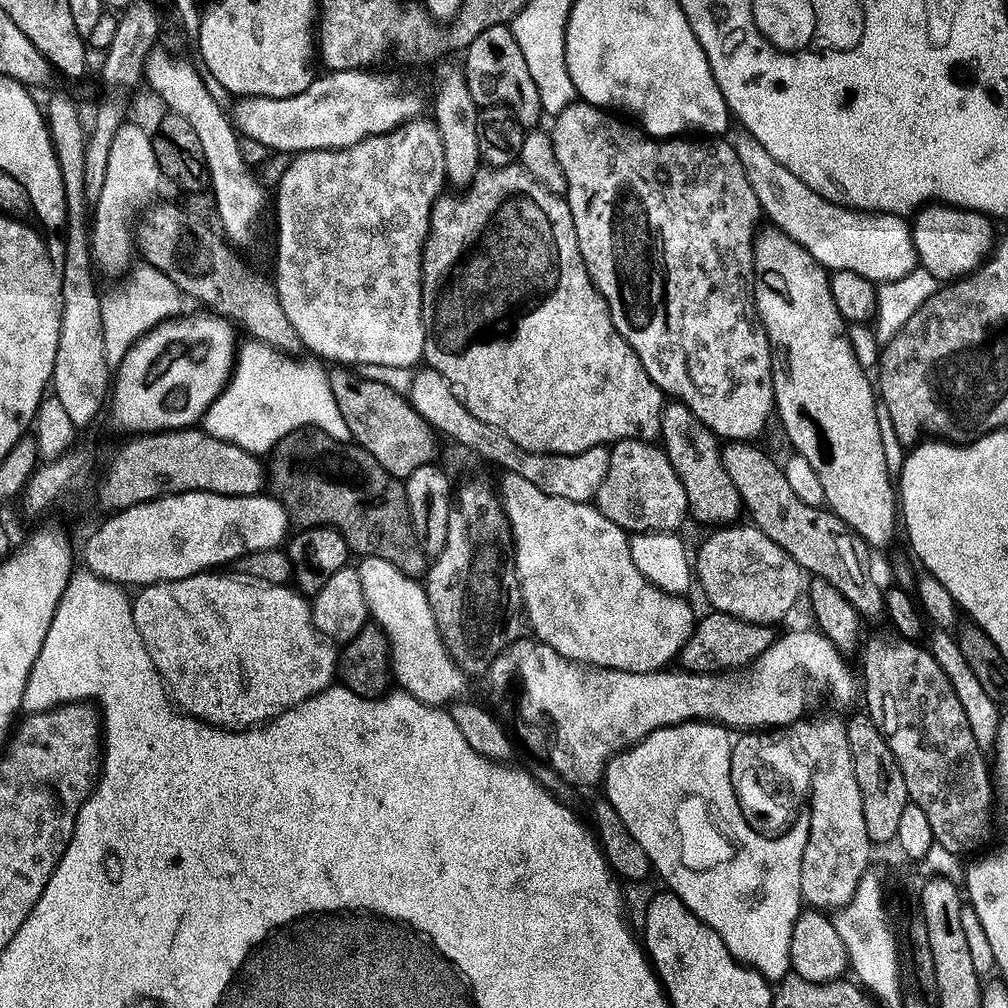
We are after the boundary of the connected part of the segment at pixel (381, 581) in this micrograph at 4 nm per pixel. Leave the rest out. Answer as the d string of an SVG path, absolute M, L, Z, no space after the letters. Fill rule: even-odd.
M365 556L359 562L362 594L366 594L369 617L388 639L395 683L423 704L448 706L459 701L466 674L442 642L423 583L415 576L402 574L398 566L381 556Z

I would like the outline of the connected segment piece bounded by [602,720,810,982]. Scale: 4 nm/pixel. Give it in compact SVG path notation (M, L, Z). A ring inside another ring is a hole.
M687 720L687 722L685 722L685 723L684 723L684 724L672 724L672 725L671 725L671 726L670 726L670 727L668 727L668 728L659 728L659 729L658 729L658 730L654 730L654 731L653 731L653 732L651 732L651 733L650 733L650 735L648 735L648 736L644 736L644 737L642 737L642 738L641 738L641 740L640 740L640 741L638 741L638 742L637 742L637 743L636 743L636 744L632 744L632 745L631 745L631 746L630 746L630 747L628 747L628 748L626 748L626 749L624 749L624 751L623 751L623 752L617 752L617 753L616 753L616 755L614 755L614 756L611 756L611 758L610 758L610 759L609 759L609 760L608 760L608 765L607 765L607 766L606 766L606 767L604 767L604 774L603 774L603 777L602 777L602 789L603 789L603 788L604 788L604 792L602 792L602 796L603 796L603 799L605 799L605 800L608 800L608 801L609 801L609 802L610 802L610 806L614 806L614 810L618 810L618 818L622 818L622 822L623 822L623 823L624 823L624 824L625 824L625 825L626 825L626 830L630 830L630 834L634 834L634 839L636 839L636 840L637 840L637 841L638 841L638 846L642 846L642 850L646 850L646 858L647 858L647 859L648 859L648 863L649 863L649 865L651 865L651 867L652 867L652 868L653 868L653 869L654 869L654 872L655 872L655 875L656 875L656 872L657 872L657 874L658 874L658 875L660 875L660 876L661 876L661 878L662 878L662 879L664 879L664 880L665 880L665 882L666 882L666 883L668 883L668 884L665 884L665 885L666 885L666 888L667 888L667 891L670 891L670 892L675 892L675 894L676 894L676 897L678 897L678 899L679 899L679 900L680 900L680 901L682 901L682 903L683 903L683 904L684 904L684 905L685 905L685 906L686 906L686 907L687 907L687 908L688 908L688 909L690 909L690 910L691 910L691 911L692 911L692 912L693 912L693 914L695 914L695 915L696 915L696 916L697 916L697 917L698 917L698 919L700 919L700 920L701 920L701 921L702 921L702 922L703 922L703 923L704 923L704 924L705 924L705 925L706 925L706 926L710 926L710 927L711 927L711 928L713 928L713 929L714 929L714 930L715 930L715 931L716 931L716 932L717 932L717 933L718 933L718 935L720 935L720 937L721 937L721 938L722 938L722 942L723 942L723 943L724 943L724 945L725 945L725 946L727 946L727 948L728 948L728 953L729 953L729 954L730 954L730 955L732 955L732 959L734 959L734 960L739 960L739 961L740 961L740 963L741 963L741 964L746 964L746 965L748 965L748 967L749 967L749 968L752 968L752 969L754 969L754 970L755 970L755 971L756 971L756 972L761 972L761 974L762 974L762 975L764 975L764 979L765 979L765 980L767 980L767 981L769 981L769 982L779 982L779 981L781 981L781 980L783 980L783 979L784 979L784 977L785 977L785 976L787 976L787 975L789 975L789 972L790 972L790 969L791 969L791 967L792 967L792 959L791 959L791 958L790 958L790 938L791 938L791 937L792 937L792 931L793 931L793 930L794 930L794 922L795 922L795 921L796 921L796 919L798 919L798 917L800 917L800 913L801 913L801 911L802 911L802 897L801 897L801 895L800 895L800 891L801 891L801 890L802 890L802 850L806 850L806 842L807 842L807 841L808 841L808 831L809 831L809 830L810 830L810 818L809 818L809 817L807 817L807 818L805 818L805 819L804 819L804 820L800 820L800 824L796 824L796 829L794 829L794 830L793 830L793 831L792 831L792 832L788 832L788 836L784 836L784 840L775 840L775 841L774 841L774 843L772 843L772 844L768 844L768 840L760 840L760 836L752 836L752 832L748 832L748 828L744 828L744 820L740 820L740 812L736 812L736 799L735 799L735 798L734 798L734 797L733 797L733 794L732 794L732 791L731 791L731 790L730 790L730 789L729 789L729 788L728 788L728 735L729 735L729 734L730 734L730 732L729 732L729 729L727 729L727 728L725 728L725 727L724 727L724 725L722 725L722 724L717 724L717 723L715 723L715 722L709 722L709 721L707 721L707 720ZM682 784L688 784L688 786L686 786L686 788L690 788L690 790L696 790L696 794L702 794L702 796L712 796L712 800L676 800L676 798L678 798L678 794L680 794L680 792L682 792L682 790L684 790L684 786L682 786Z

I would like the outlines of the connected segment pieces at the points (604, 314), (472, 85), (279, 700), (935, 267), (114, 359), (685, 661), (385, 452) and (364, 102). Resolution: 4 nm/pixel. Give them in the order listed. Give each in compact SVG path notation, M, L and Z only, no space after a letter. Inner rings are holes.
M517 162L515 164L507 164L501 168L493 168L491 170L477 171L476 177L472 179L471 184L463 189L464 196L448 196L449 194L441 194L432 204L432 217L430 218L430 226L428 228L428 239L424 241L424 285L422 286L422 322L424 323L424 354L423 363L427 367L433 368L438 374L442 374L442 378L446 378L453 389L462 397L464 405L467 406L468 412L474 414L474 418L478 418L482 422L486 422L494 430L498 430L502 434L506 434L506 438L510 438L510 442L514 442L524 452L535 452L542 456L554 455L577 455L597 446L611 446L617 440L647 440L649 442L657 439L660 431L660 423L662 422L662 410L666 403L666 397L657 384L652 381L650 374L646 374L646 370L642 366L642 362L638 358L638 354L626 342L626 338L622 338L618 334L618 330L614 326L614 322L610 318L610 310L608 304L602 298L602 294L594 286L594 282L590 278L590 274L586 270L586 266L582 262L582 254L578 250L578 238L574 234L574 218L570 214L570 206L564 196L555 196L550 194L550 190L546 190L546 186L539 184L533 176L529 176L524 168ZM480 216L488 216L488 221L480 228Z
M508 24L491 26L482 31L462 52L462 57L464 81L470 90L470 98L474 98L477 106L489 108L491 104L501 104L512 111L521 128L532 130L539 125L536 123L545 111L538 98L538 86L534 86L534 78L530 78L526 58L522 58L522 46L518 46Z
M209 570L181 580L145 584L137 591L140 592L137 596L131 597L131 601L134 626L138 626L138 634L142 634L142 642L146 646L161 680L164 681L165 689L174 701L175 707L181 713L203 720L205 724L215 724L218 728L229 730L247 730L253 726L260 726L267 721L275 720L286 710L301 704L306 698L316 696L319 692L325 692L328 688L333 687L334 681L337 679L338 652L325 637L316 631L309 601L295 587L288 584L262 582L258 578L250 578L243 574L235 575L231 576L228 570Z
M933 202L919 209L914 219L910 227L919 267L934 274L938 282L951 282L968 275L969 272L975 272L985 260L989 259L993 251L993 221L985 213L970 212L966 208L954 208Z
M147 262L135 265L119 281L117 288L105 291L100 298L100 325L104 331L104 353L109 369L114 370L122 362L122 358L132 349L132 344L138 342L154 326L173 316L181 315L180 300L182 294L162 270L153 268Z
M708 610L705 616L699 617L692 637L682 646L678 664L683 671L693 674L720 674L738 670L760 657L773 644L775 637L773 625L746 622L725 612Z
M332 366L327 369L330 382L330 394L334 394L334 402L338 402L338 410L346 426L350 426L350 434L355 447L366 450L391 476L407 478L418 466L426 466L435 461L437 433L412 408L412 402L403 392L395 392L381 382L370 381L357 374L348 366Z
M364 68L323 74L315 77L306 90L286 98L250 96L239 99L230 112L236 130L261 142L270 152L290 156L314 149L356 145L370 136L403 127L423 113L421 98L414 92L403 91L397 78L390 74L374 74Z

